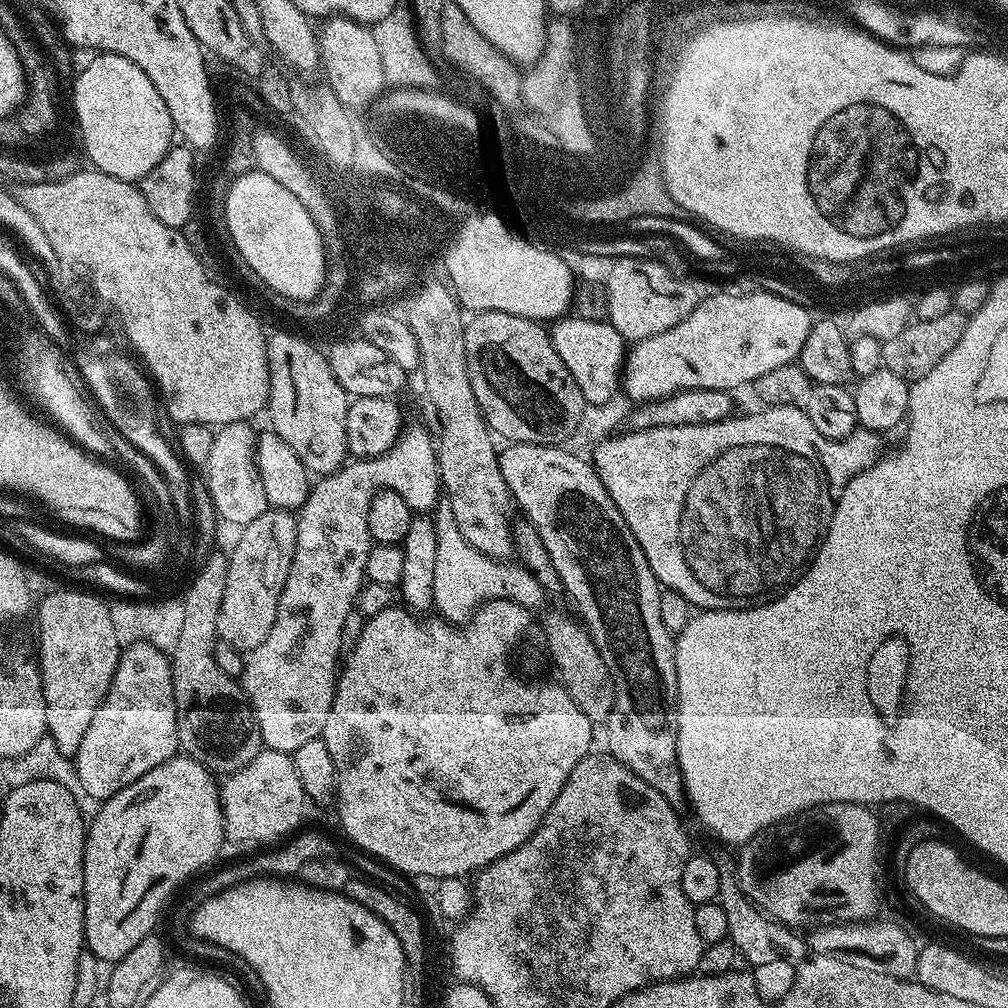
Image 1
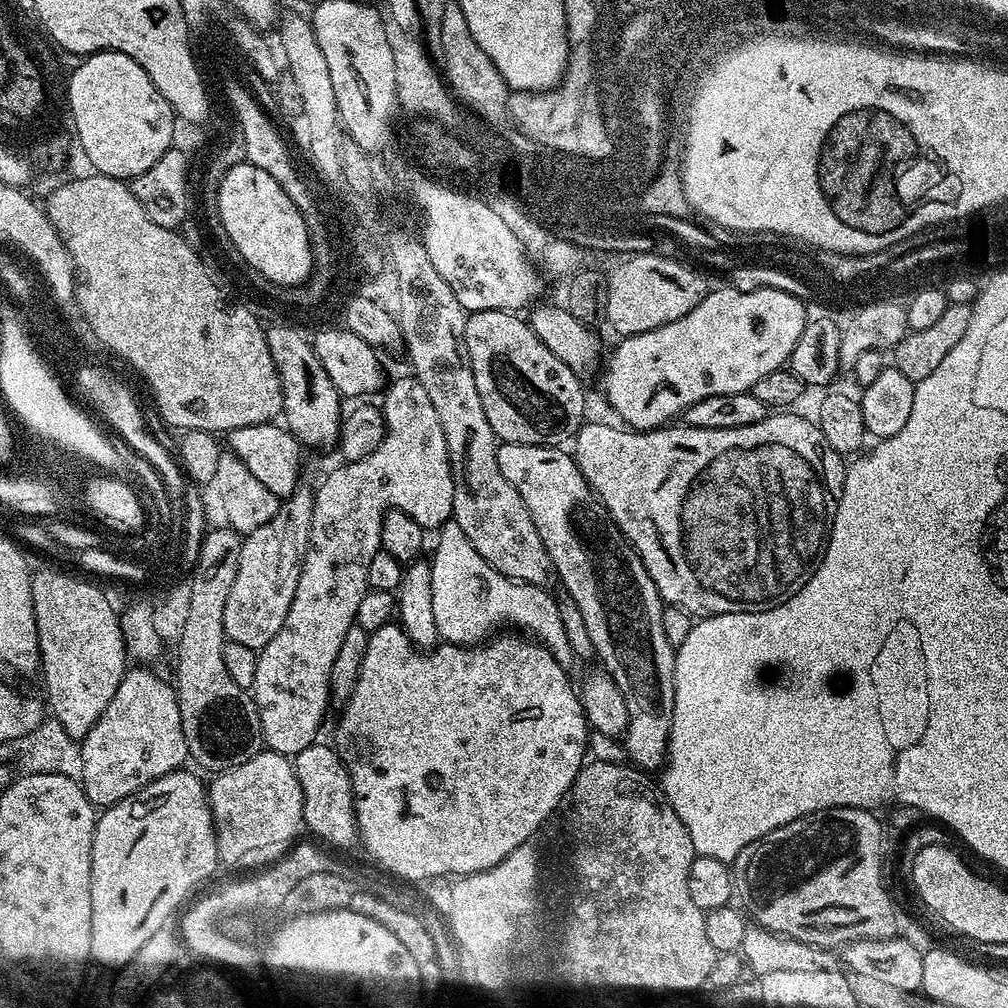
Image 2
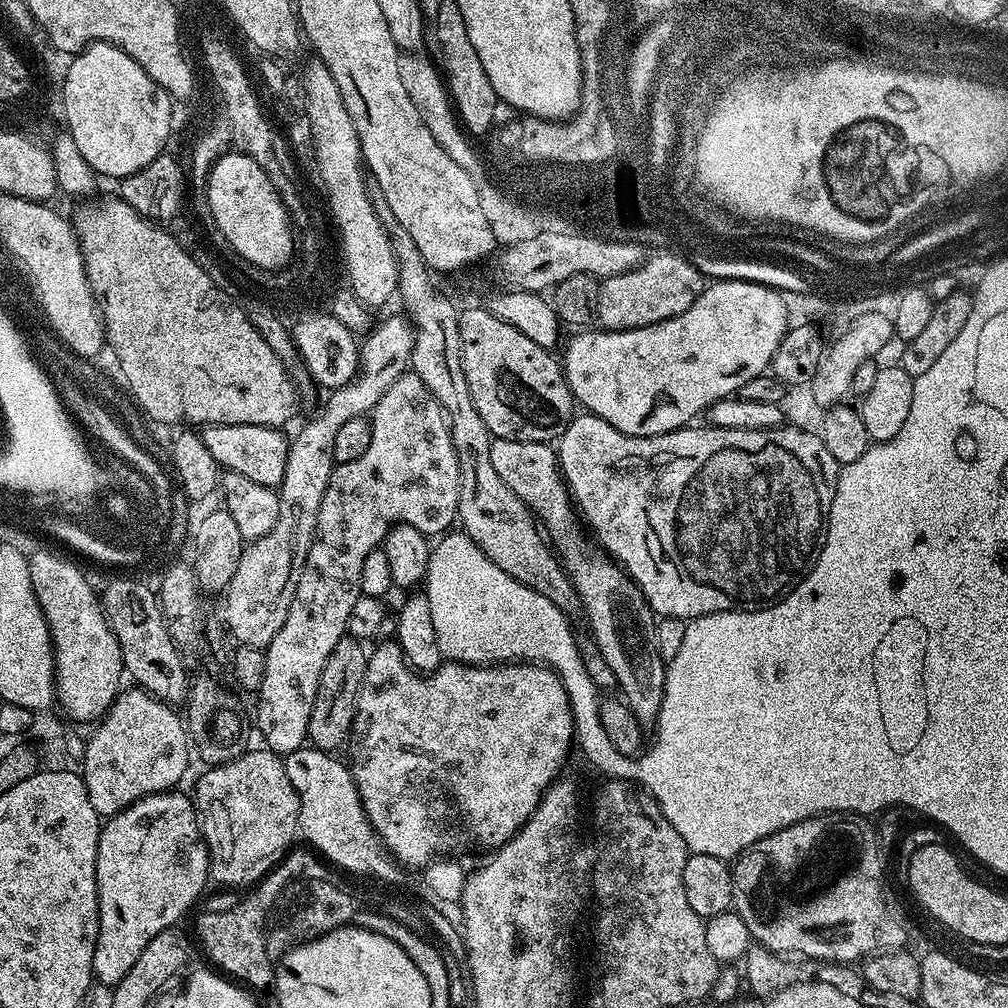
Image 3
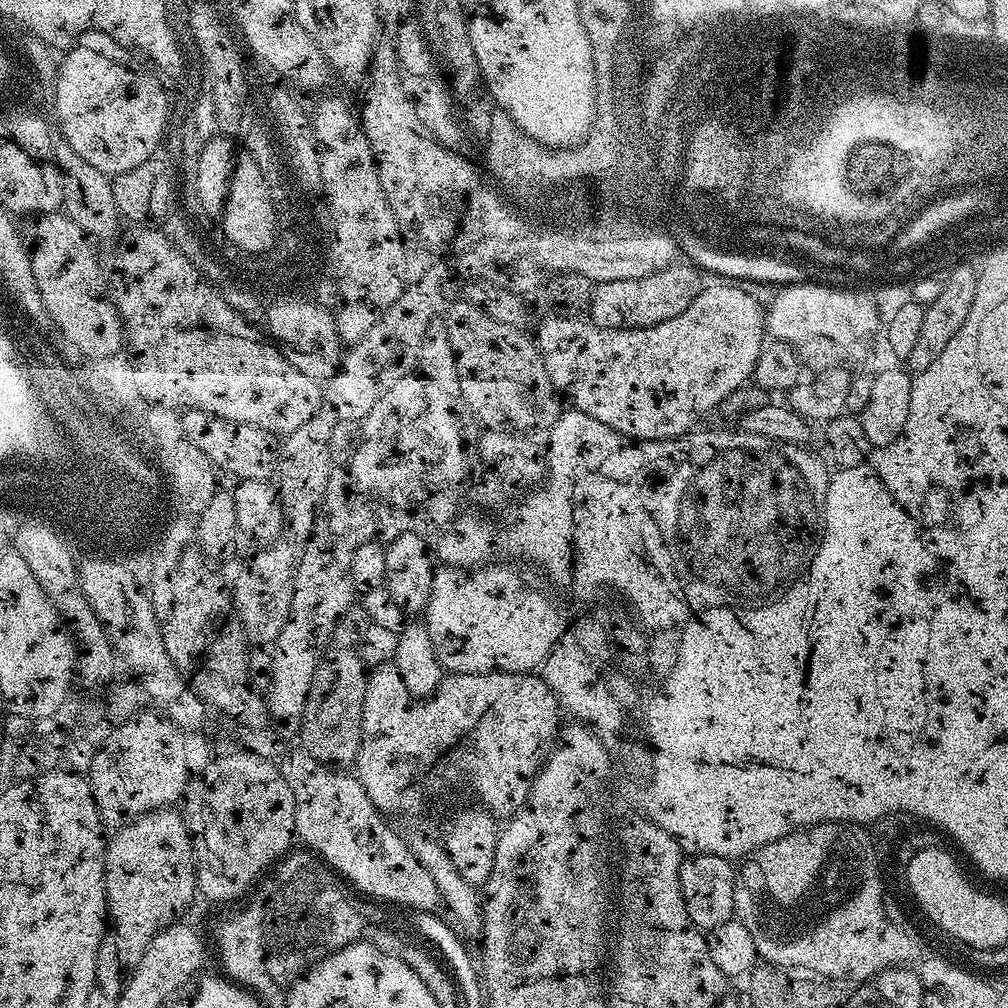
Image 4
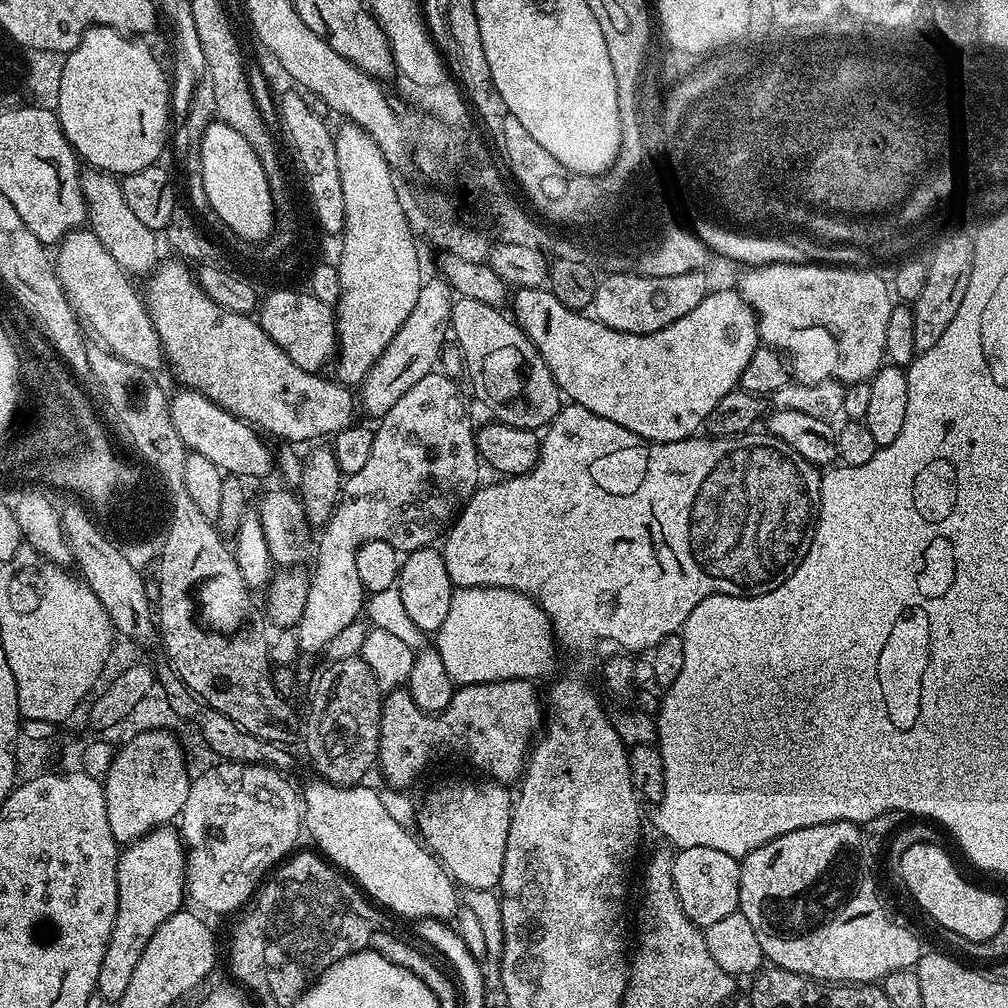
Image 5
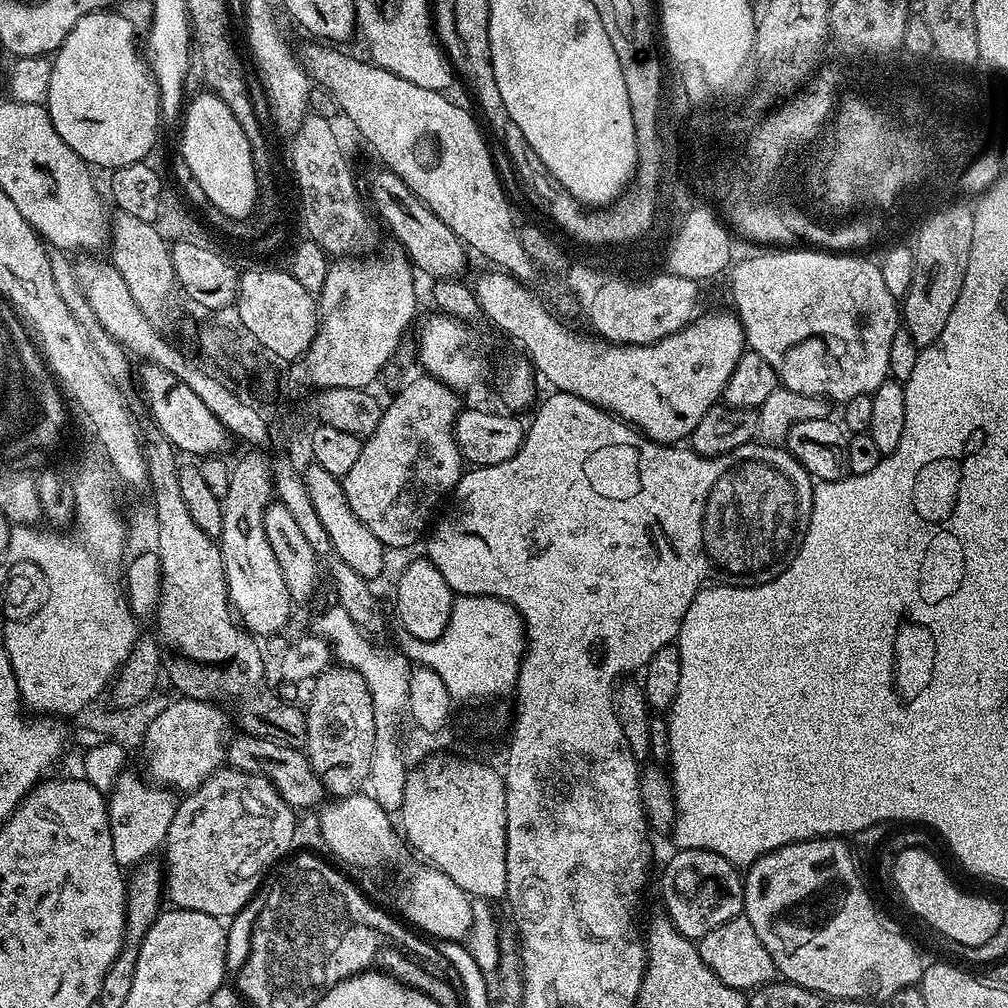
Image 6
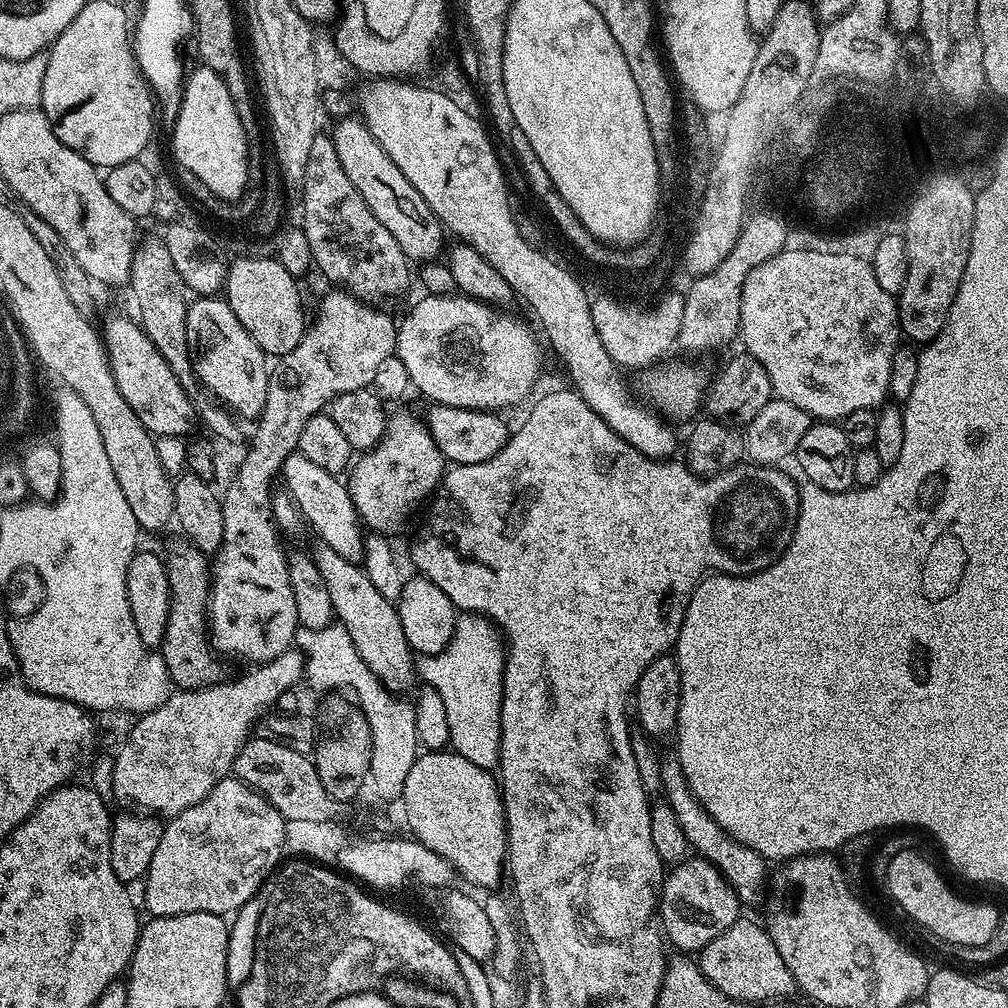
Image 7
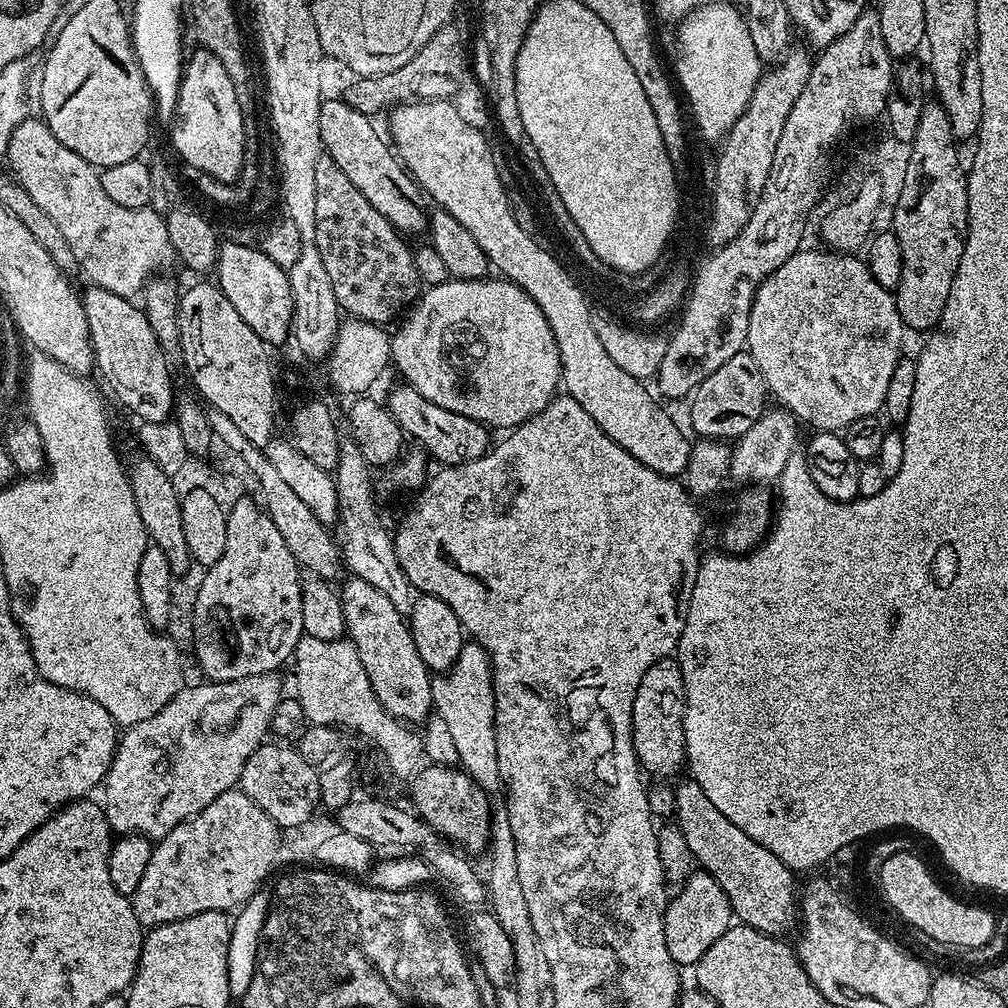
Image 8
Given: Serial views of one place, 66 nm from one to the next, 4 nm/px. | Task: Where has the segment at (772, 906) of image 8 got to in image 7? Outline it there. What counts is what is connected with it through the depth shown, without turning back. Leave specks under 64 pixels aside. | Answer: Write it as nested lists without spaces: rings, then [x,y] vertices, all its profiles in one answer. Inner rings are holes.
[[[668,750],[662,756],[660,762],[660,780],[666,794],[665,801],[671,806],[681,823],[683,833],[686,834],[689,847],[701,858],[711,862],[719,872],[730,881],[741,903],[745,905],[756,903],[763,897],[768,884],[766,874],[767,861],[756,851],[738,842],[729,835],[724,828],[718,826],[712,815],[701,806],[701,802],[693,794],[686,782],[686,776],[682,771],[681,760],[674,750]]]

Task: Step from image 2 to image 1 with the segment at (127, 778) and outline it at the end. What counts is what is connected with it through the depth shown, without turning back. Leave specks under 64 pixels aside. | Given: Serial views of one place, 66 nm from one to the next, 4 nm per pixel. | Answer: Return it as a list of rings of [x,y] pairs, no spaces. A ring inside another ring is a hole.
[[[137,639],[121,651],[106,698],[76,751],[74,763],[83,795],[93,796],[96,802],[110,799],[177,755],[179,746],[171,659],[147,640]]]

